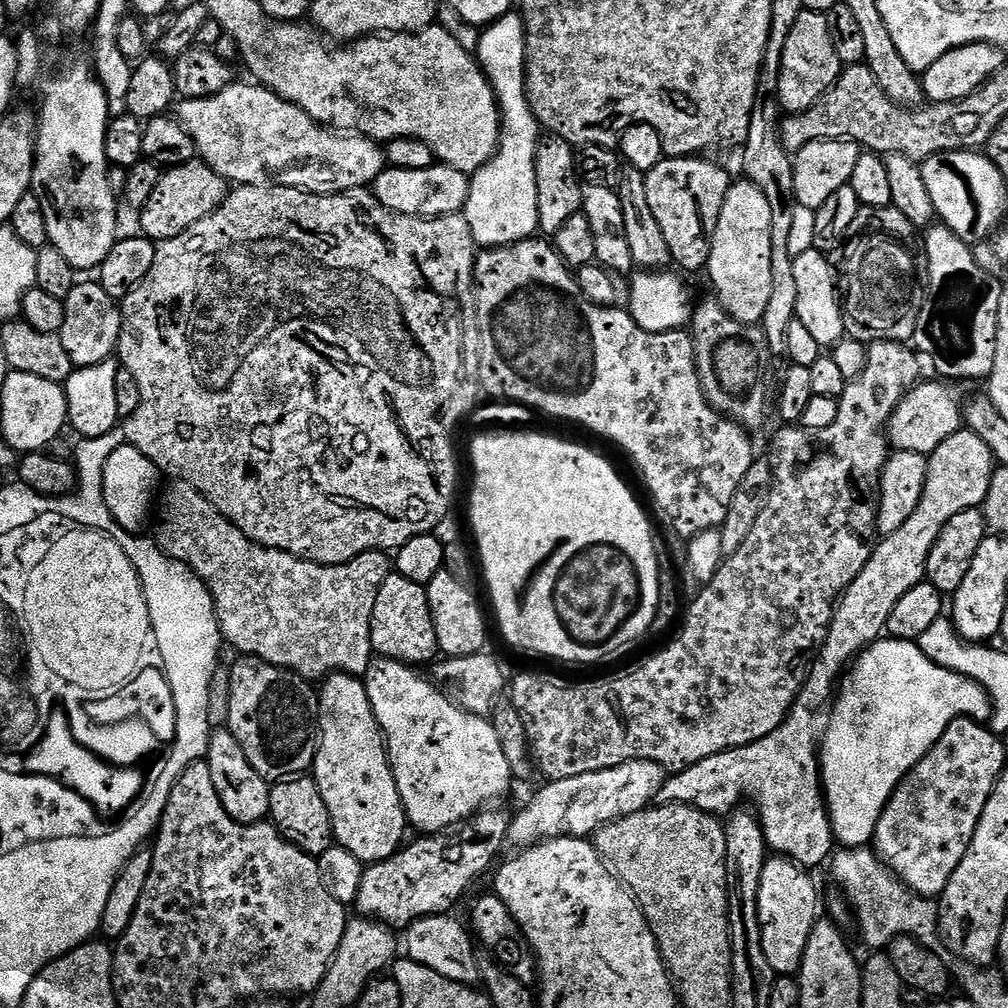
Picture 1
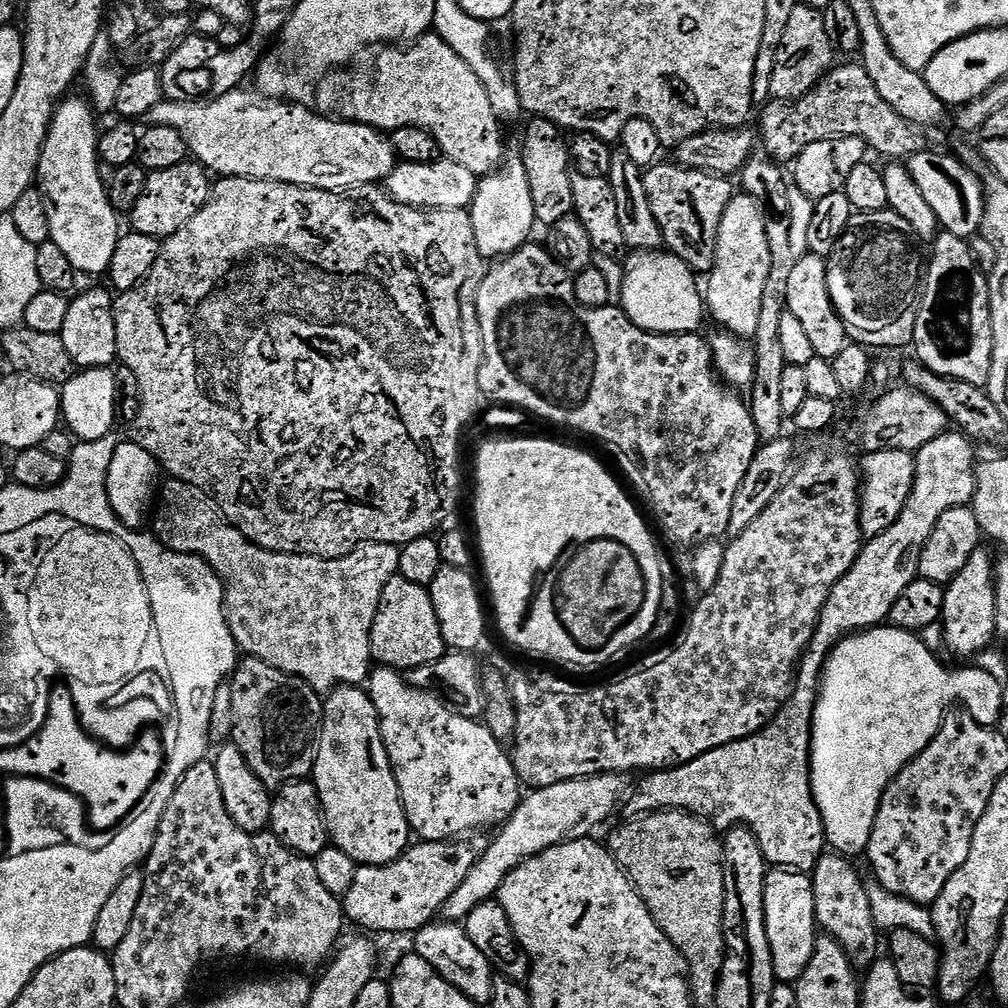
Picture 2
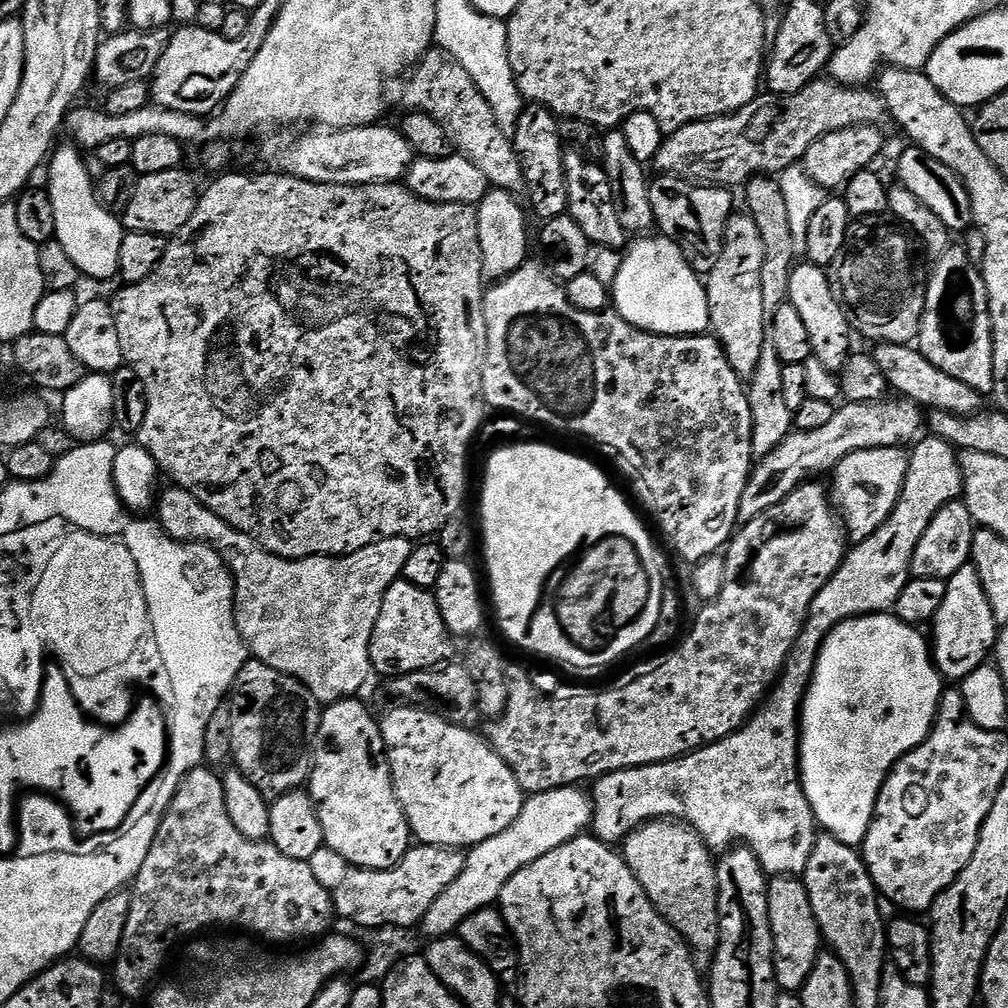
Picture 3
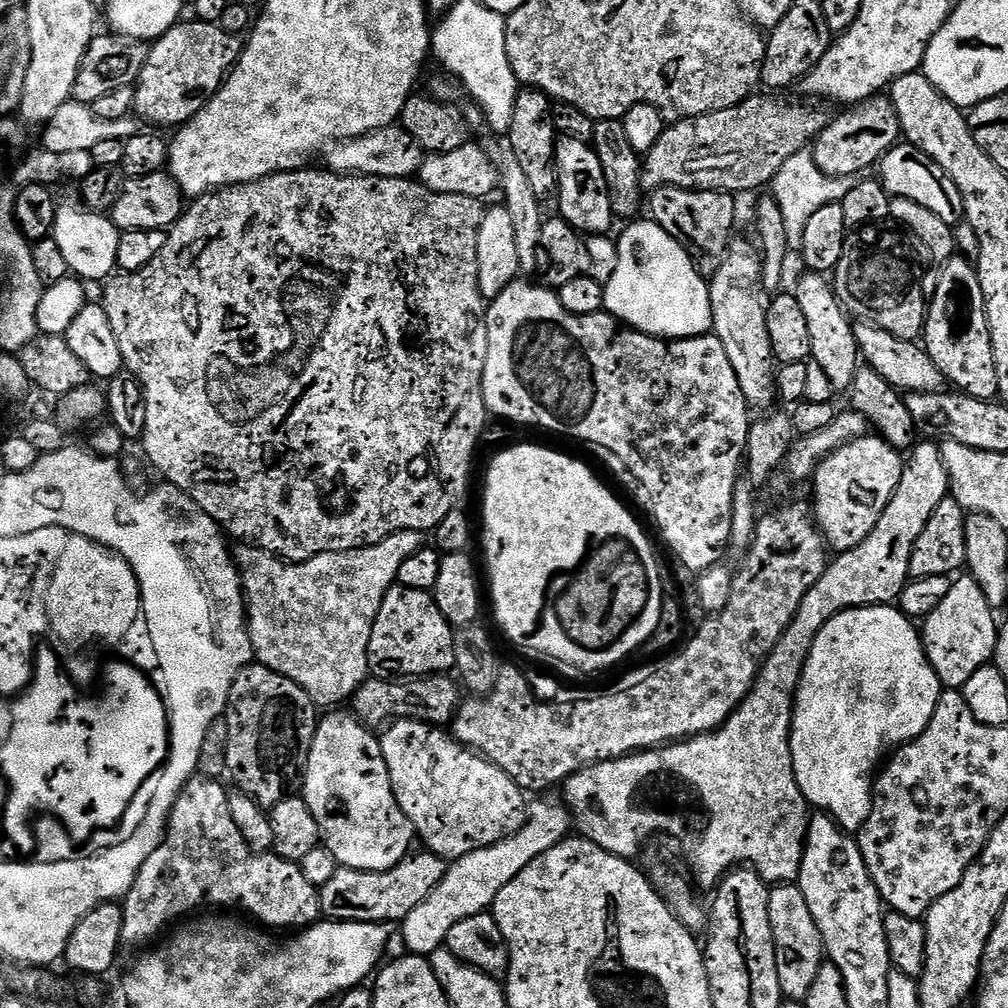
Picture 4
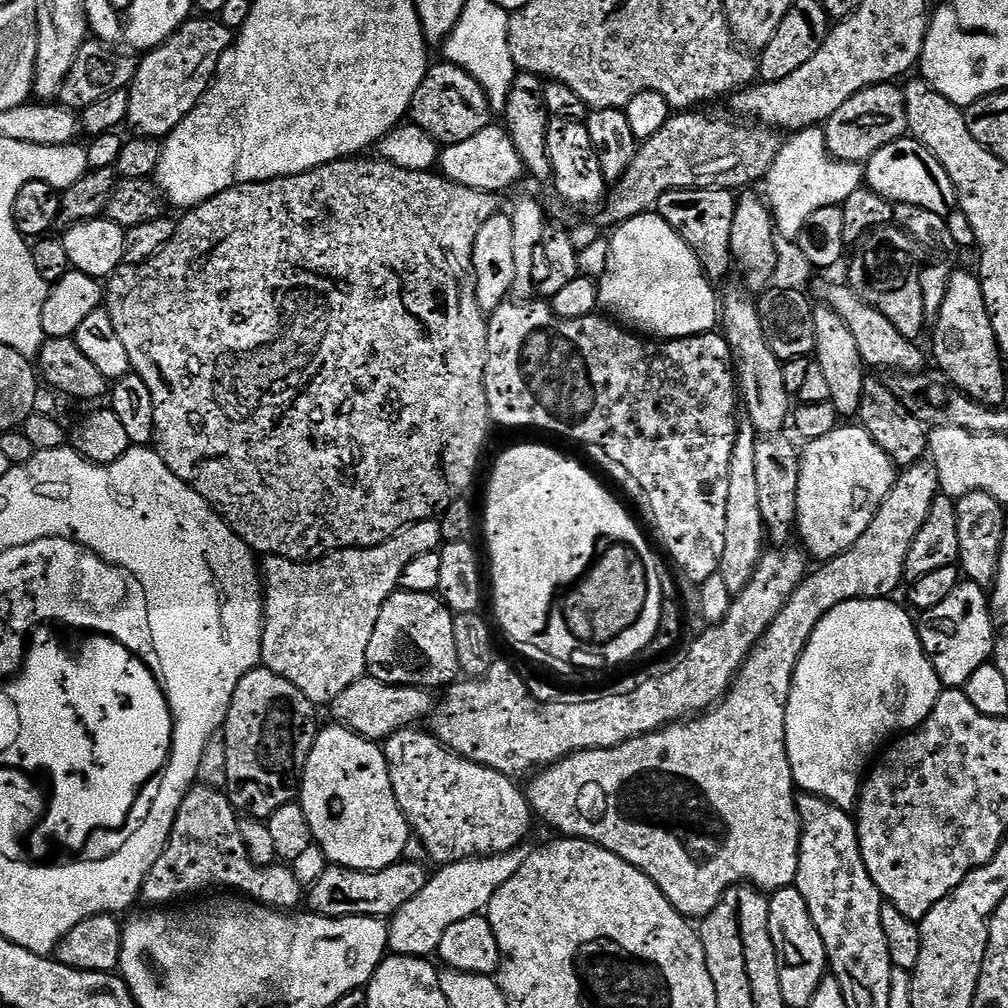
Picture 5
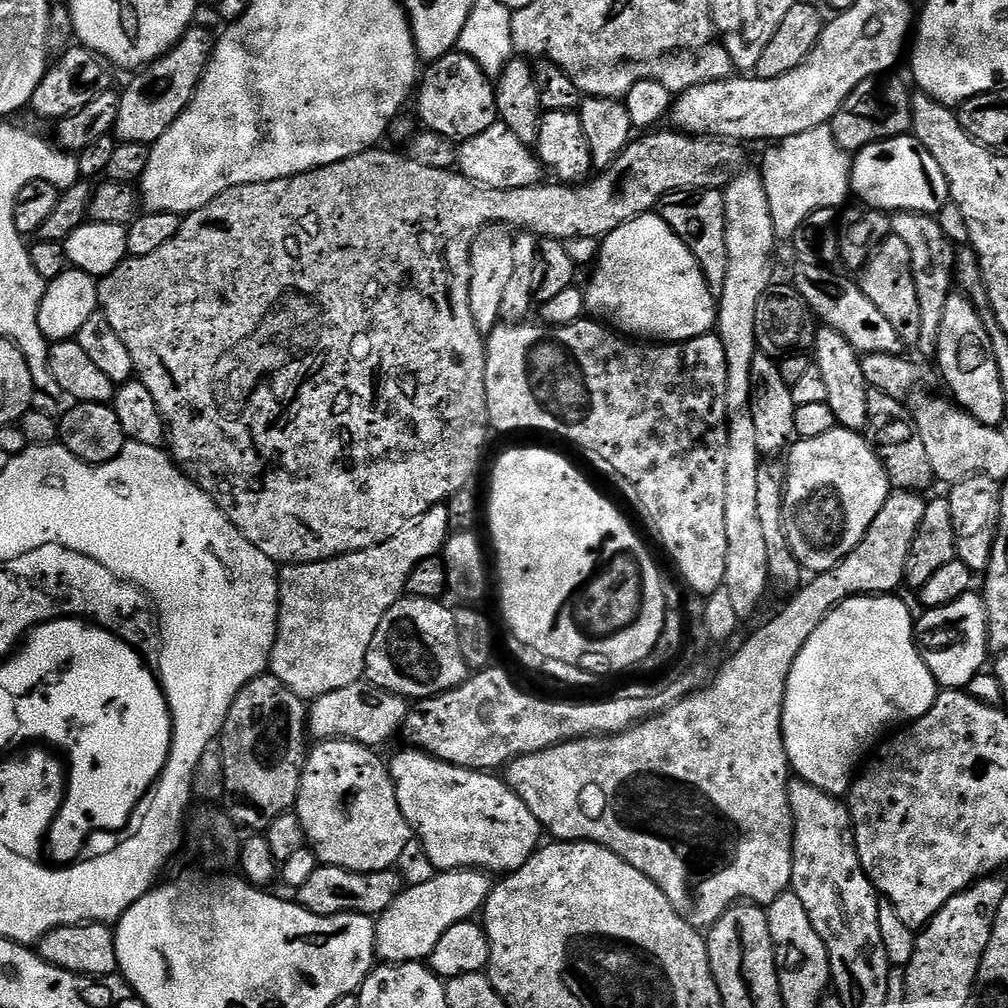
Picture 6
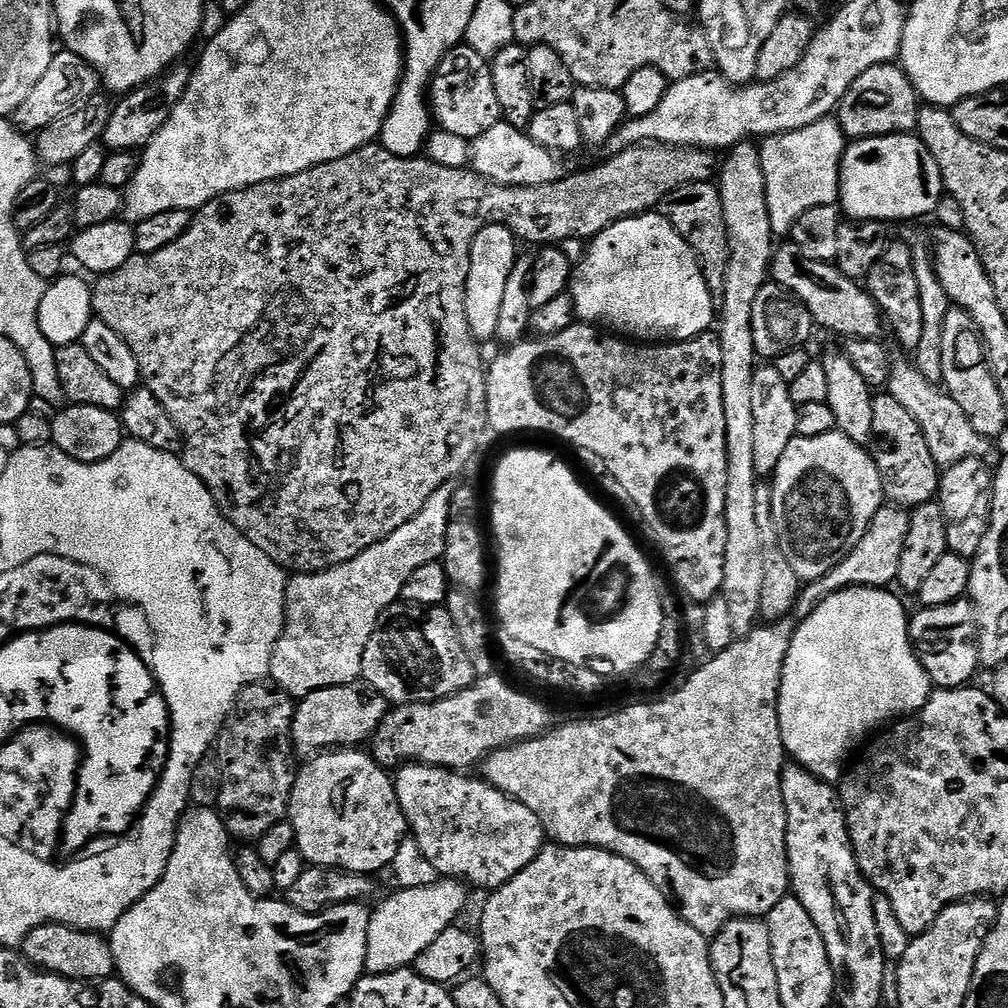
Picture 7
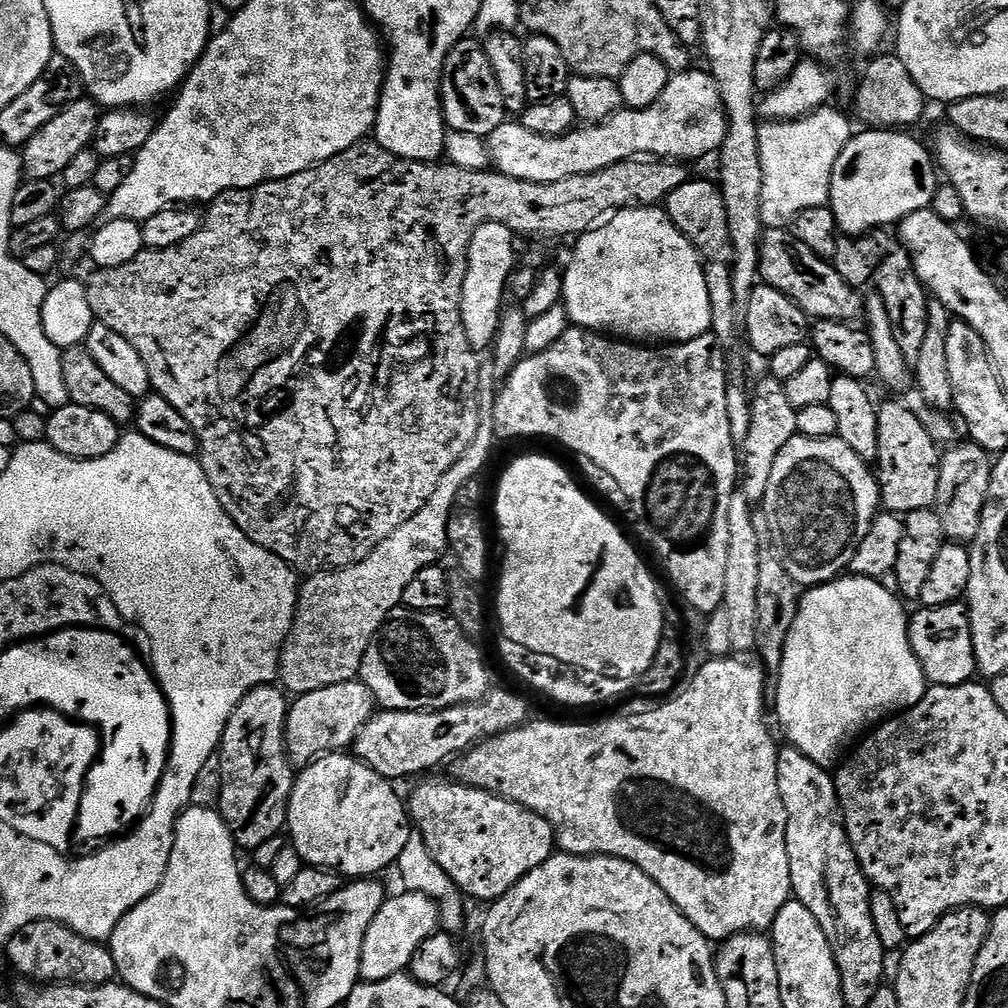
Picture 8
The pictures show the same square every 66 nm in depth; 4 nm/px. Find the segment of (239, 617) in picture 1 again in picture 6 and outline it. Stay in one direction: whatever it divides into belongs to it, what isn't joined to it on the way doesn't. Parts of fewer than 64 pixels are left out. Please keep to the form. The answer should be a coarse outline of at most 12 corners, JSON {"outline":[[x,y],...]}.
{"outline":[[450,535],[279,569],[270,657],[300,700],[361,683],[378,622]]}

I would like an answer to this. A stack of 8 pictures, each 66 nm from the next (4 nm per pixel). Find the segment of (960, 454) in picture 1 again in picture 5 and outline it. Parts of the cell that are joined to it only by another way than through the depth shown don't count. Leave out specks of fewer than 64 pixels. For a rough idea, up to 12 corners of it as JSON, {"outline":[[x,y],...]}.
{"outline":[[892,483],[719,704],[527,781],[685,918],[798,874],[786,706],[810,634],[888,598],[939,492]]}

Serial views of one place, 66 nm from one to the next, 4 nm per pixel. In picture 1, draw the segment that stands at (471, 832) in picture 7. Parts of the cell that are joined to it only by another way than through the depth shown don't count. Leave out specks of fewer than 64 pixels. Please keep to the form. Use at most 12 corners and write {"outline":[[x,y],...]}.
{"outline":[[400,660],[362,679],[407,823],[440,834],[514,777],[491,719]]}

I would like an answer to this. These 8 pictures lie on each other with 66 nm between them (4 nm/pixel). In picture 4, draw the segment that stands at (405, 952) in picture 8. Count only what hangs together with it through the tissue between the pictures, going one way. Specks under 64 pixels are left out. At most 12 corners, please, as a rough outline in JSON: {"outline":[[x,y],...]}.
{"outline":[[536,798],[524,827],[474,850],[402,922],[429,957],[450,930],[569,835],[563,803]]}

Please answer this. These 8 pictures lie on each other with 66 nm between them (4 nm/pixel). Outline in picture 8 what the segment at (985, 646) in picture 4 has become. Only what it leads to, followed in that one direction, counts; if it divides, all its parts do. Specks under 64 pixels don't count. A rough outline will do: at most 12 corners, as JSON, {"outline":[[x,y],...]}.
{"outline":[[967,607],[911,613],[908,641],[932,686],[977,671]]}

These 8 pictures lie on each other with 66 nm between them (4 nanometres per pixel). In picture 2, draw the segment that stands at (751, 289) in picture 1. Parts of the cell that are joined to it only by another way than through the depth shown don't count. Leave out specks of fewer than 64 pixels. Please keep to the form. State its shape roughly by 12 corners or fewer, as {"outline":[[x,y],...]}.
{"outline":[[733,195],[707,273],[706,312],[755,337],[770,278],[766,218]]}

